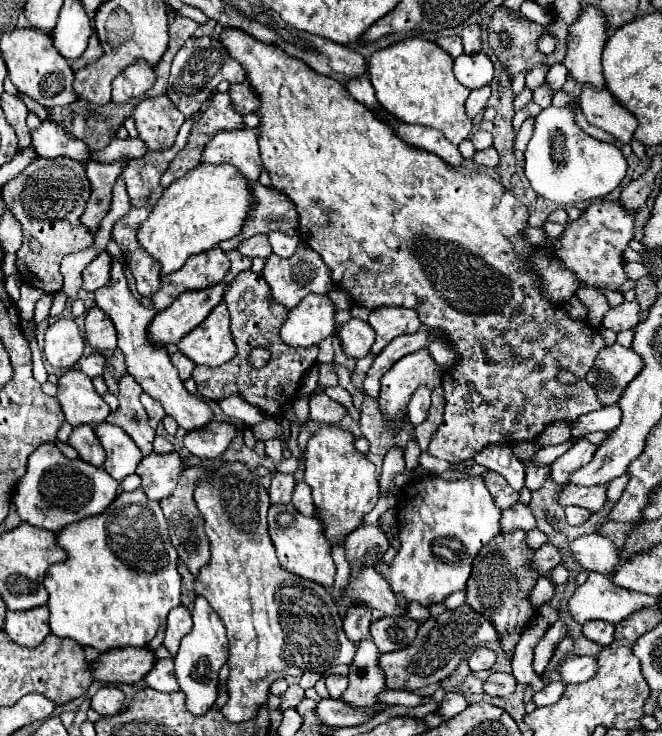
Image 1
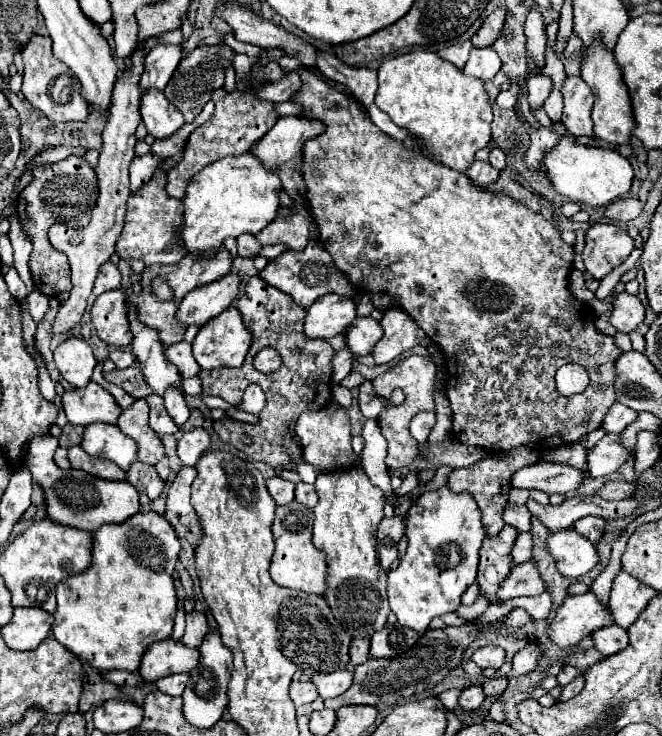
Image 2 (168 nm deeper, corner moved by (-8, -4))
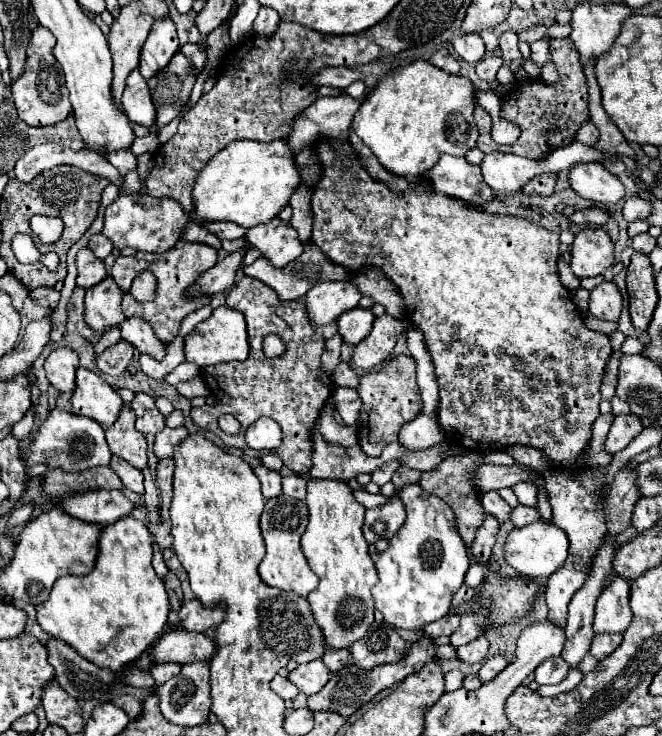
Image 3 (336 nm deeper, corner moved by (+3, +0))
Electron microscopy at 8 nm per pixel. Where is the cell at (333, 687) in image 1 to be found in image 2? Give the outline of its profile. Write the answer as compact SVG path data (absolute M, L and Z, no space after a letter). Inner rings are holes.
M340 669L340 671L326 673L326 675L314 675L312 683L316 685L318 695L322 699L338 697L352 685L352 673L348 669Z

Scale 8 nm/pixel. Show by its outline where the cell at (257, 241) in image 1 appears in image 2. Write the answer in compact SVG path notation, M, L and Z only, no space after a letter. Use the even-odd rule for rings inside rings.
M240 235L236 241L238 241L238 255L240 257L254 257L258 253L258 249L262 247L254 235Z

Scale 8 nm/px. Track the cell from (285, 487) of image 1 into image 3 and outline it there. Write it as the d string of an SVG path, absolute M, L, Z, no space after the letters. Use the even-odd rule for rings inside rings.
M263 465L255 467L253 471L255 471L257 479L261 481L261 491L263 491L265 499L281 495L281 475L279 475L279 471L271 471L271 469L263 467Z

